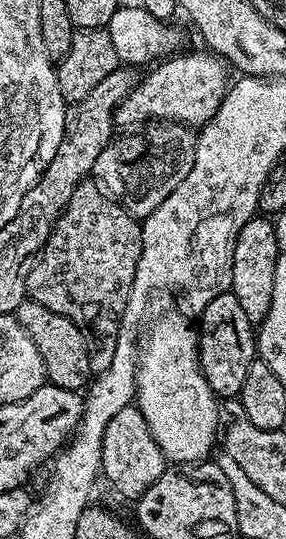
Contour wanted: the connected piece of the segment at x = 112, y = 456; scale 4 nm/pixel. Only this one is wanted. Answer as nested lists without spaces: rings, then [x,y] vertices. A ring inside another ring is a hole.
[[[132,406],[113,414],[109,426],[105,426],[105,438],[101,442],[101,472],[107,480],[123,496],[137,498],[161,478],[163,471],[169,467],[169,461],[164,456],[161,446],[153,438],[141,410]]]

